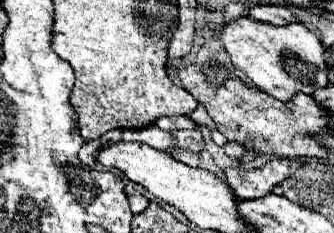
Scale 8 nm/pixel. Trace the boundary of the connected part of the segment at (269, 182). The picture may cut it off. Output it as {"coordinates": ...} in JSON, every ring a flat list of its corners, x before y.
{"coordinates":[[272,159,266,165,262,165,260,169,240,171,238,173,240,177,236,177,234,167,224,169,224,175,226,175,226,183,232,187,234,195,244,201,244,199,256,199,256,197,264,197,264,195,272,193,272,189,276,185,280,185,282,181,290,179,300,165,302,165,300,161]]}

